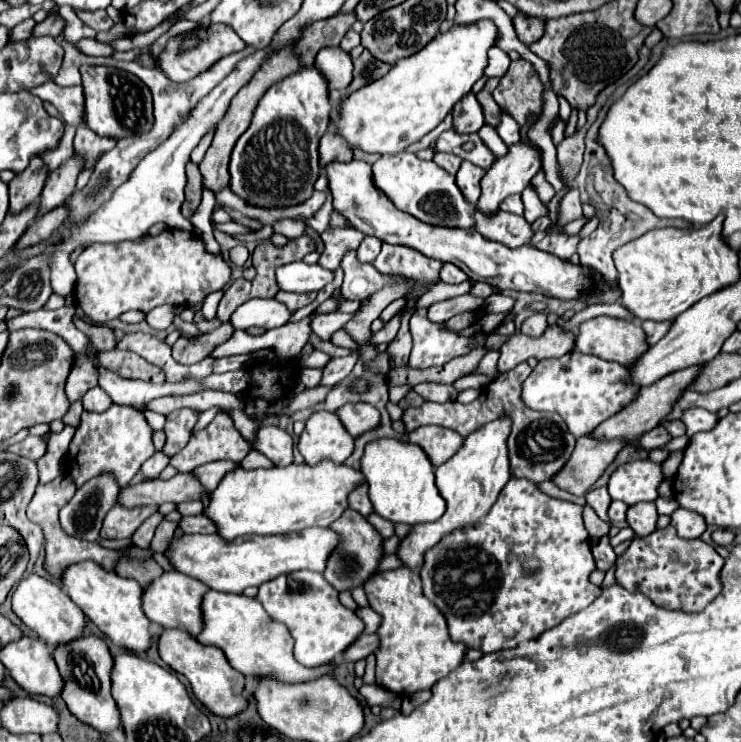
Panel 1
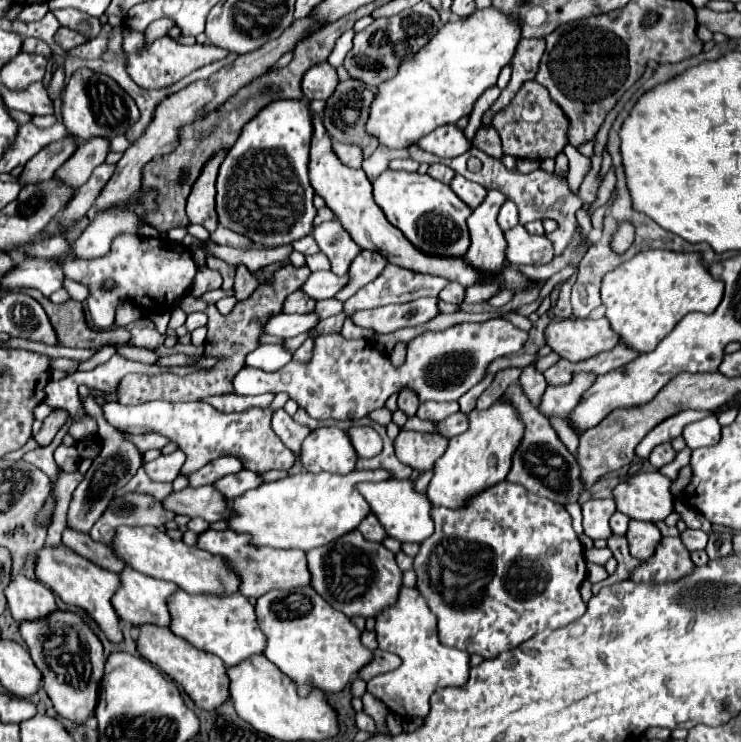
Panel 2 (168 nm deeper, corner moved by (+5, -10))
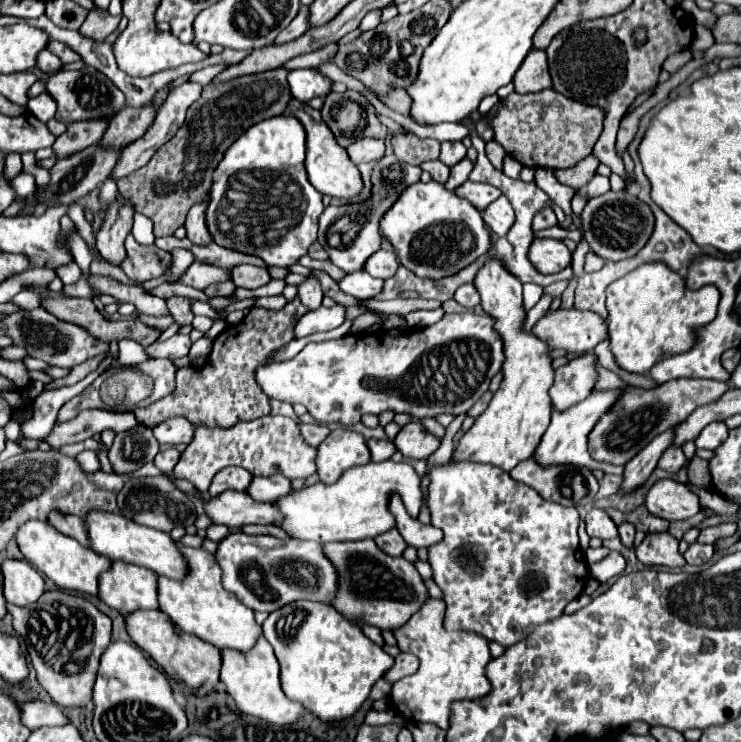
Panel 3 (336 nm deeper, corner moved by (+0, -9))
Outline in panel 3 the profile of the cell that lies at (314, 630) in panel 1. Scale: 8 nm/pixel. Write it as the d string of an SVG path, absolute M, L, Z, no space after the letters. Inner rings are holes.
M296 601L292 605L286 605L284 609L278 609L278 613L270 613L262 625L262 631L280 663L280 683L286 697L302 703L304 709L308 709L324 723L352 717L368 699L374 683L382 679L384 673L394 665L394 659L384 653L382 647L372 643L358 625L348 621L330 605L320 605L314 601Z

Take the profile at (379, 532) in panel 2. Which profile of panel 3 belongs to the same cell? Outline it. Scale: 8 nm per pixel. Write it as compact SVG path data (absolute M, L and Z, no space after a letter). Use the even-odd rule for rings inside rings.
M390 529L388 533L382 533L380 537L376 537L374 541L376 541L376 545L378 545L384 553L388 553L390 557L400 557L400 555L404 553L404 549L408 547L406 541L400 537L398 529Z

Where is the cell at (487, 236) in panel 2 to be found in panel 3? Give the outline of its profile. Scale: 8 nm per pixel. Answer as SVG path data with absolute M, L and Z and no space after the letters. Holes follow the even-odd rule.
M488 261L488 265L484 265L484 269L480 269L480 273L476 275L474 285L482 295L482 309L494 319L494 329L504 341L506 361L502 365L500 389L492 397L488 409L474 421L472 429L464 433L452 459L492 463L504 471L510 471L520 461L532 457L536 441L540 441L544 429L550 425L552 403L548 389L554 383L554 367L550 347L524 331L526 311L522 307L520 281L516 281L516 277L512 277L510 273L504 273L500 261Z

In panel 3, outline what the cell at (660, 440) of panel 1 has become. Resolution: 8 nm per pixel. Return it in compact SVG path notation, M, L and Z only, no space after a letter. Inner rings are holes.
M668 447L664 451L664 455L660 457L660 461L658 461L658 467L664 469L664 471L668 471L668 473L678 473L684 467L684 463L686 463L686 457L684 457L682 449Z

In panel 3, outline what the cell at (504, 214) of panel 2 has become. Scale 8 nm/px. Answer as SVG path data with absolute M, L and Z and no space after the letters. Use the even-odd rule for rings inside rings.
M502 195L500 199L496 199L484 213L484 223L486 227L498 235L498 237L504 237L508 233L508 229L512 227L512 221L514 221L514 209L510 205L510 201Z

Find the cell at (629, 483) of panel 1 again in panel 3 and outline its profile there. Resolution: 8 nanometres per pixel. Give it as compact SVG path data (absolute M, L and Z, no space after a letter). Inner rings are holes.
M662 479L648 491L646 507L650 513L666 521L682 521L700 511L700 499L686 485L672 479Z

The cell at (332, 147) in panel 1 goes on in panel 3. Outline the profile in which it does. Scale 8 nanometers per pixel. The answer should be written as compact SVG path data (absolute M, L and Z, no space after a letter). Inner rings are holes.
M364 137L348 147L348 155L350 155L352 163L376 161L384 155L384 151L386 151L384 139L370 139L370 137Z

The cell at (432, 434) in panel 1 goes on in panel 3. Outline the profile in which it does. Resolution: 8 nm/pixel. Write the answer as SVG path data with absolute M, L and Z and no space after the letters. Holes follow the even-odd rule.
M412 419L410 423L406 423L400 429L400 433L394 439L394 445L406 457L428 459L440 447L440 441L438 441L438 437L428 433L420 421Z

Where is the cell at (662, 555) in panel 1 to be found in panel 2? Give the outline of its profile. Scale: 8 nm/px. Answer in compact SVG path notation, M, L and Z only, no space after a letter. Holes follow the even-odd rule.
M665 536L657 544L651 558L643 560L637 568L633 568L629 580L631 582L675 582L695 570L691 554L683 546L679 536Z

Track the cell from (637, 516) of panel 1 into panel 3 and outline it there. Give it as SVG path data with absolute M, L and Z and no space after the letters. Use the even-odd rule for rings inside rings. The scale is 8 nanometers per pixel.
M650 533L636 547L636 557L644 565L664 565L664 567L684 567L686 561L678 551L678 539L670 533Z

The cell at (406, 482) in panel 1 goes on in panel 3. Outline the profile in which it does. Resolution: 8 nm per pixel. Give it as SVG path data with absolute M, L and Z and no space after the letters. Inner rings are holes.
M392 497L390 501L390 509L396 517L396 527L400 531L400 535L404 537L404 541L416 549L420 547L430 547L442 541L442 531L432 527L432 525L422 525L420 521L412 519L406 511L406 507L402 505L400 497Z

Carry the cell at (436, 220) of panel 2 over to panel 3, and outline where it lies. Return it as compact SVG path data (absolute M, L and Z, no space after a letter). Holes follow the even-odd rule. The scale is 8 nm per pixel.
M418 181L416 185L410 185L392 205L392 209L382 217L380 235L394 247L400 265L404 265L416 277L432 279L432 281L458 273L460 269L474 263L480 255L488 253L492 247L492 235L482 221L482 213L476 211L476 207L472 207L468 201L464 201L464 199L456 197L452 191L444 189L444 185L440 185L436 181L430 181L430 183Z

